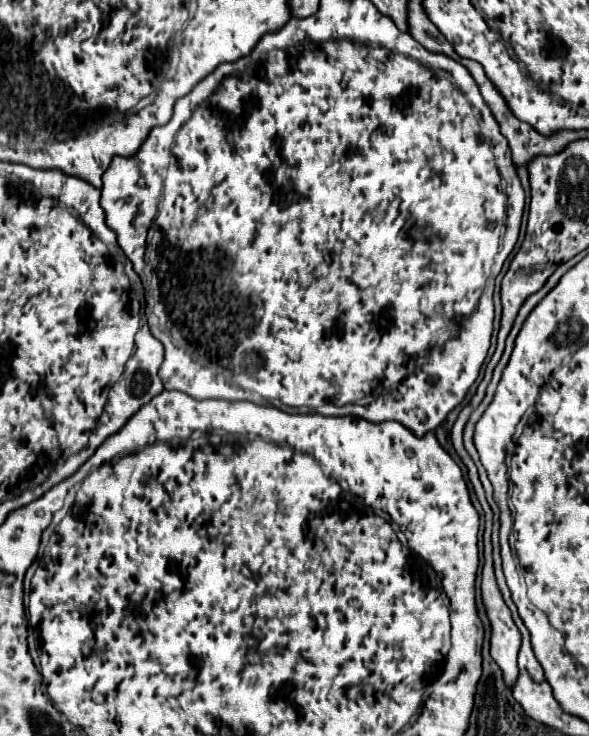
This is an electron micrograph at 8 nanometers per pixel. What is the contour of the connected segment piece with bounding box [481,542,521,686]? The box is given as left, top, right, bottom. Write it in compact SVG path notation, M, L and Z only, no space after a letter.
M485 542L485 566L483 566L483 580L481 580L481 598L483 606L491 624L491 656L503 670L505 682L511 686L517 678L517 652L521 646L521 634L513 624L511 610L503 602L503 596L497 588L495 574L493 574L493 558L489 542Z

